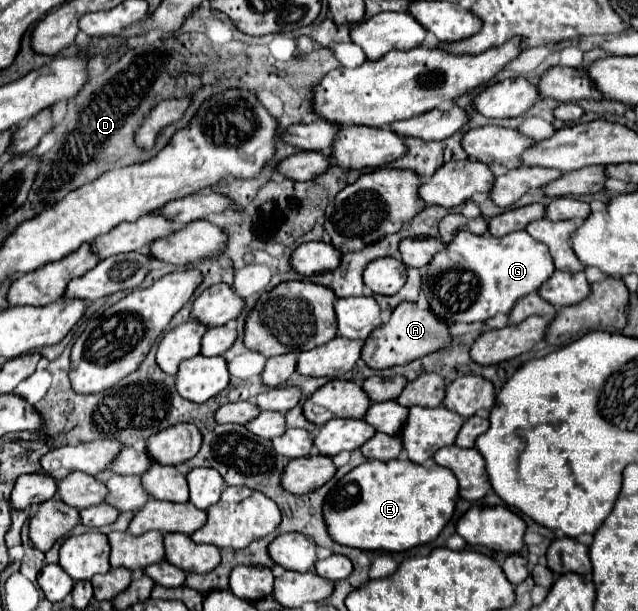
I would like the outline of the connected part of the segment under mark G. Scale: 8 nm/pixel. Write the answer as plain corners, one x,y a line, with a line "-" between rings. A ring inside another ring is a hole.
460,231
454,243
448,243
444,251
434,255
428,271
422,275
422,289
430,309
446,323
478,323
498,313
510,313
520,297
538,291
552,273
554,263
548,247
526,231
508,233
504,237

